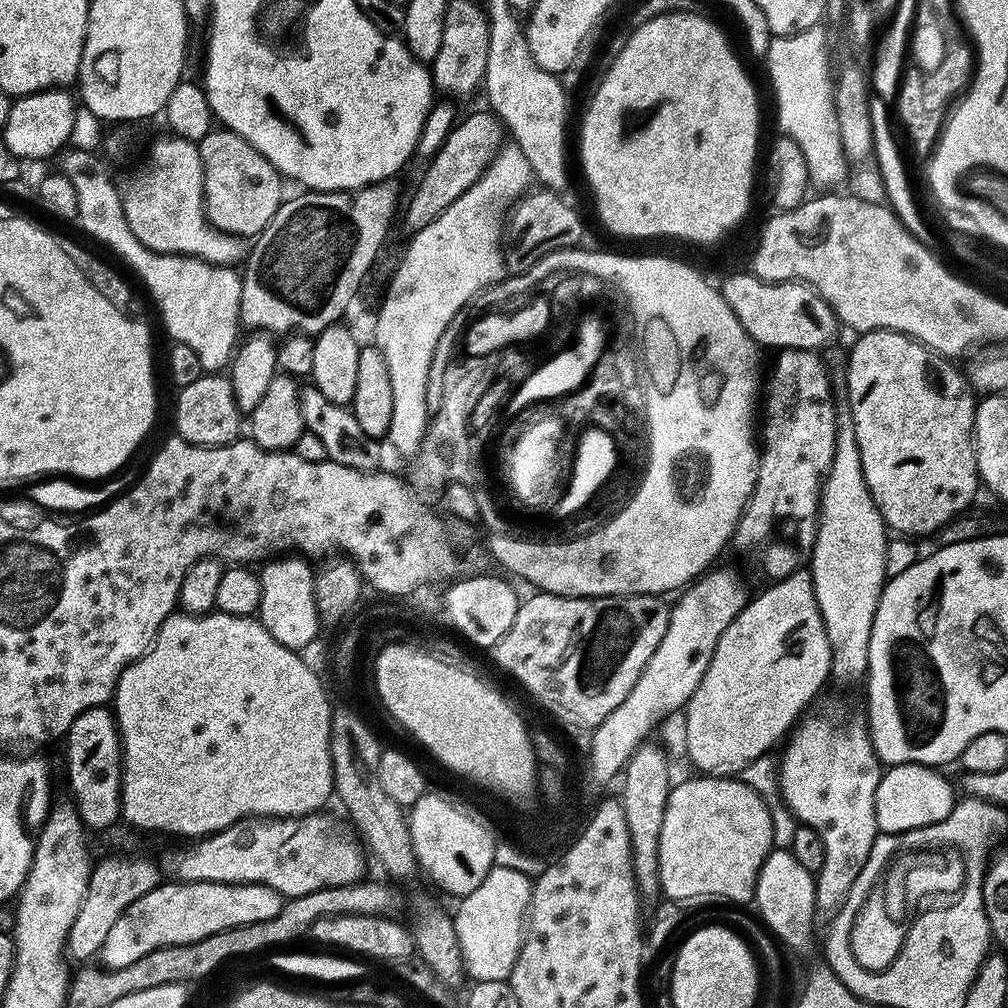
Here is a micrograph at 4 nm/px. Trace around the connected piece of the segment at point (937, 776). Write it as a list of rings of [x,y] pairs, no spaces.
[[[894,764],[881,775],[874,798],[876,826],[881,833],[895,834],[925,828],[953,815],[952,788],[943,771],[927,764]]]

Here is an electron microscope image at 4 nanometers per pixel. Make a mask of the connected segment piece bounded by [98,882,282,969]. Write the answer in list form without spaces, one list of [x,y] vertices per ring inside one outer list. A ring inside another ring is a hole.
[[[161,882],[145,896],[138,898],[118,918],[106,935],[105,944],[101,946],[98,956],[105,969],[130,966],[130,962],[138,962],[155,948],[173,948],[176,944],[192,944],[196,940],[206,938],[210,934],[218,934],[227,928],[242,926],[250,922],[262,922],[266,918],[274,918],[282,903],[279,892],[266,887],[265,884],[215,884],[214,882]]]

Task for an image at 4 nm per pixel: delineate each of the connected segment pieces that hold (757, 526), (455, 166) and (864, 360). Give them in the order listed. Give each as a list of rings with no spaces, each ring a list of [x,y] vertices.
[[[786,348],[775,353],[776,361],[772,364],[772,377],[767,377],[766,392],[768,388],[768,401],[762,404],[762,424],[764,420],[764,432],[762,428],[762,447],[760,448],[760,465],[756,471],[756,485],[752,495],[748,497],[747,504],[744,505],[744,512],[736,523],[734,533],[734,544],[737,544],[744,552],[752,551],[760,559],[760,564],[764,567],[764,572],[768,578],[783,578],[789,576],[791,572],[801,571],[805,567],[806,561],[812,555],[812,543],[816,540],[816,522],[820,514],[820,490],[824,486],[824,478],[828,475],[832,459],[834,458],[834,442],[836,441],[836,417],[838,407],[832,401],[832,380],[828,377],[828,368],[820,361],[821,353],[811,348]]]
[[[488,110],[474,112],[453,127],[442,147],[429,159],[427,170],[413,192],[406,212],[404,226],[414,234],[424,229],[461,197],[478,180],[499,151],[504,139],[504,128],[495,113]]]
[[[865,332],[855,337],[856,345],[848,356],[848,400],[852,403],[850,413],[856,430],[856,441],[862,454],[862,470],[866,478],[866,486],[882,514],[885,525],[893,533],[903,534],[908,538],[916,536],[931,537],[940,528],[950,523],[960,513],[967,513],[973,507],[972,499],[976,496],[976,487],[981,487],[982,481],[976,471],[976,450],[974,447],[974,429],[976,426],[977,397],[965,373],[955,368],[955,363],[927,349],[918,340],[904,335],[903,332]]]

